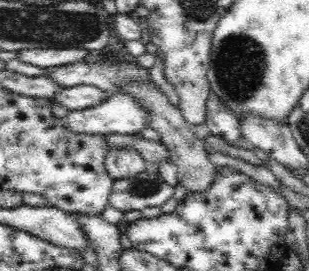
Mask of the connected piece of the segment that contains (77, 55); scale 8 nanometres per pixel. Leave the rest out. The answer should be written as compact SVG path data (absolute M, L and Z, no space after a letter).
M21 49L16 52L22 63L28 65L36 65L53 69L55 67L73 64L86 57L90 51L87 49Z

